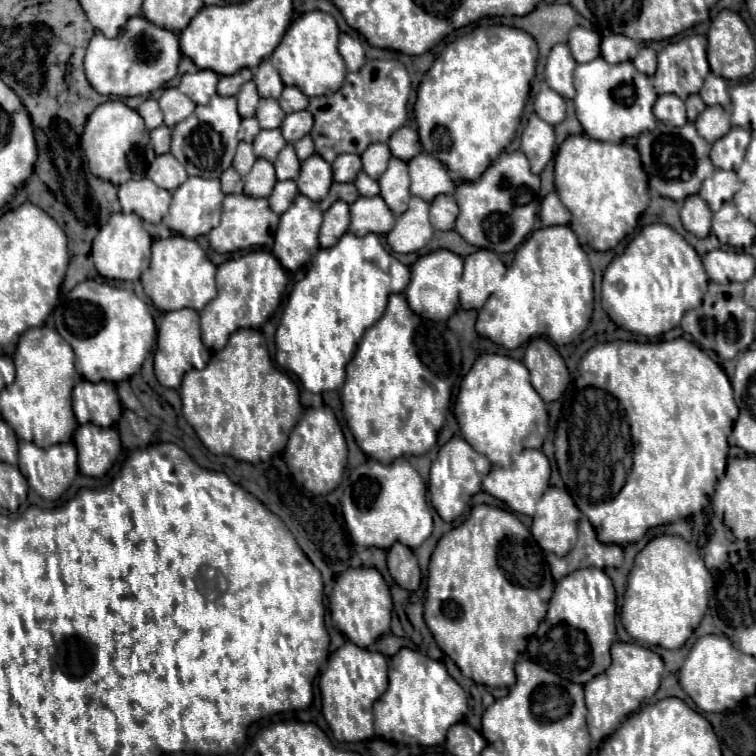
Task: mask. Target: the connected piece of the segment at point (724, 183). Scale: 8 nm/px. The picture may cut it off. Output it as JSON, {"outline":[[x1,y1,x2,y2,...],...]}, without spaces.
{"outline":[[716,169,712,177,708,177,700,189,700,197,704,197,704,201,708,201,710,209,716,211,720,209,722,203,732,201,736,189,740,187,740,181,736,177,734,171,724,171,724,169]]}

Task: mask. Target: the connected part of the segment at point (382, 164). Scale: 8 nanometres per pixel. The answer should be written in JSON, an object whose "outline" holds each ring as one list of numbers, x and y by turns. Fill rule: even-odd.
{"outline":[[372,143,368,145,368,149,362,153,362,163,364,163,364,171,370,177,380,177,380,173,384,173,384,169,388,167,392,153,388,149,386,143]]}

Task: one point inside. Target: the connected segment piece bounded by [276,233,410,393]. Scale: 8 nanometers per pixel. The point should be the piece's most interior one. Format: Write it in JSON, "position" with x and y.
{"position":[345,291]}

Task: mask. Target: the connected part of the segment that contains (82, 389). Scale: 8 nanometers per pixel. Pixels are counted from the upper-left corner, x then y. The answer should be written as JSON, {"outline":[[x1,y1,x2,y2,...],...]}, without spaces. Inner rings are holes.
{"outline":[[78,381,72,391,72,407,78,423,94,423,100,427,116,425,122,413,116,385,110,381]]}

